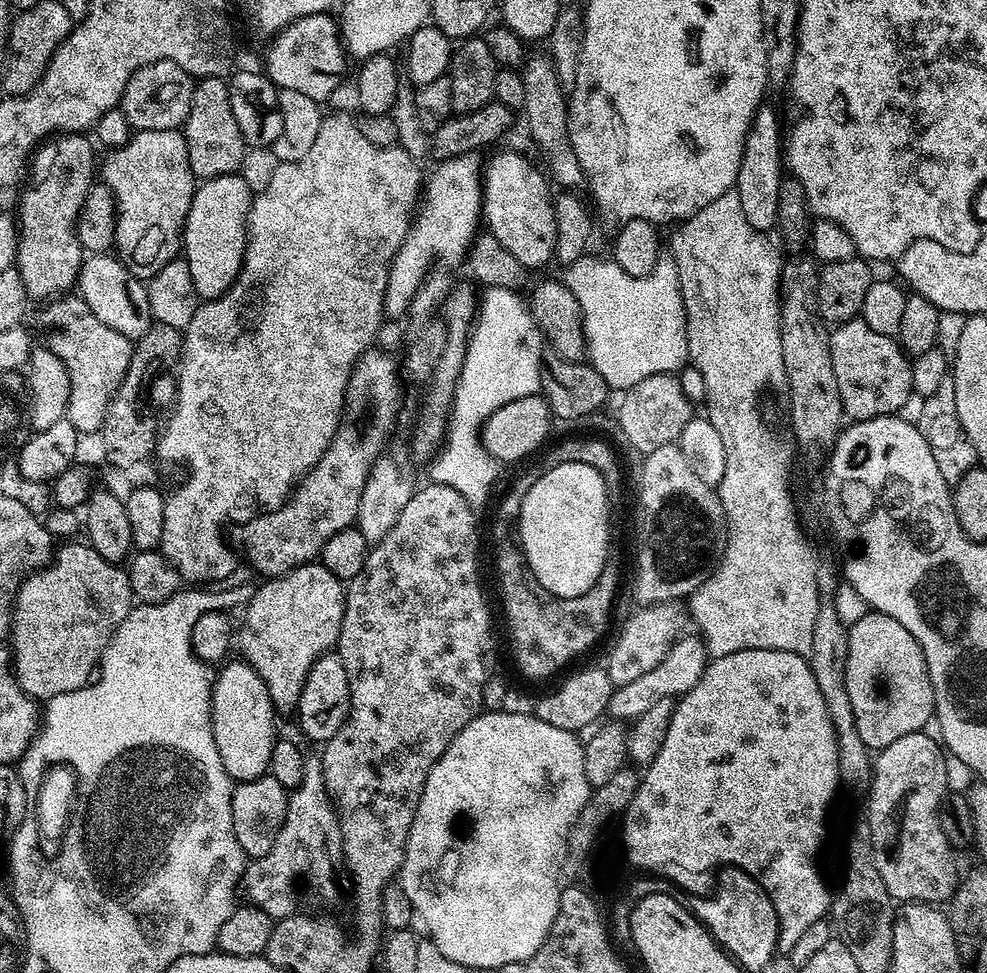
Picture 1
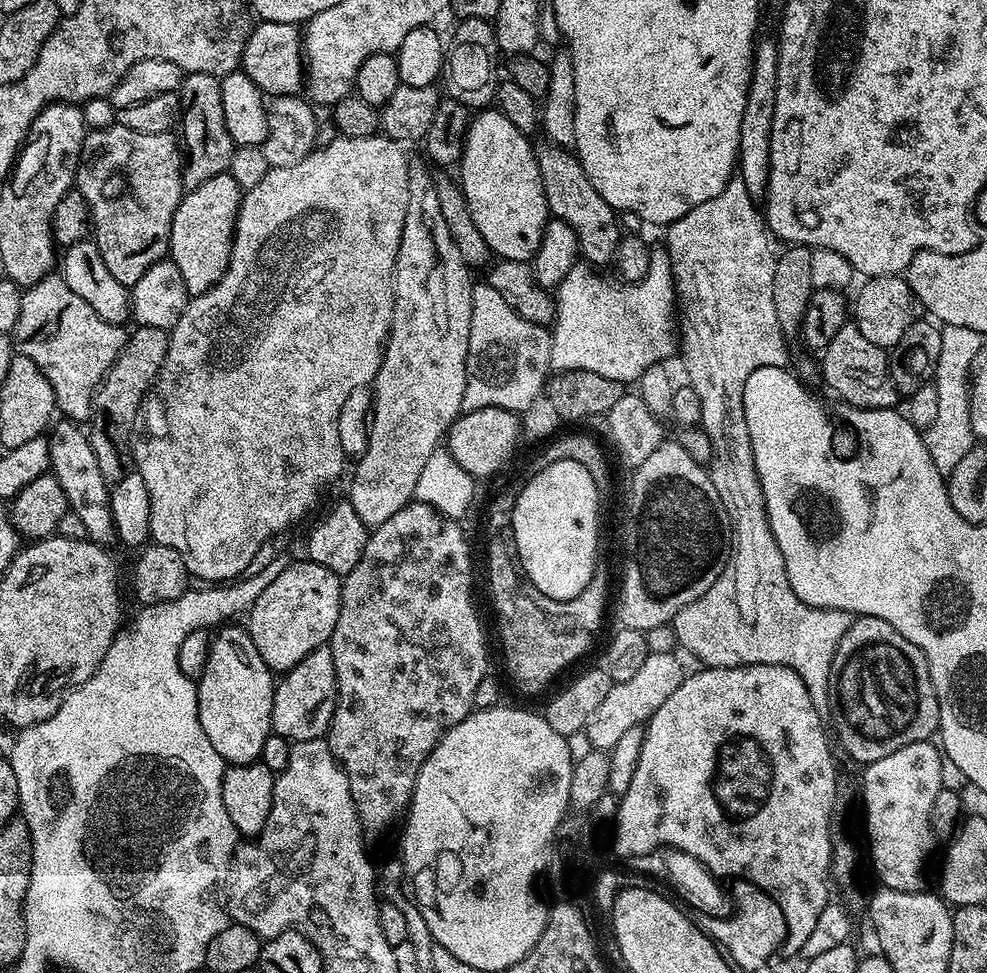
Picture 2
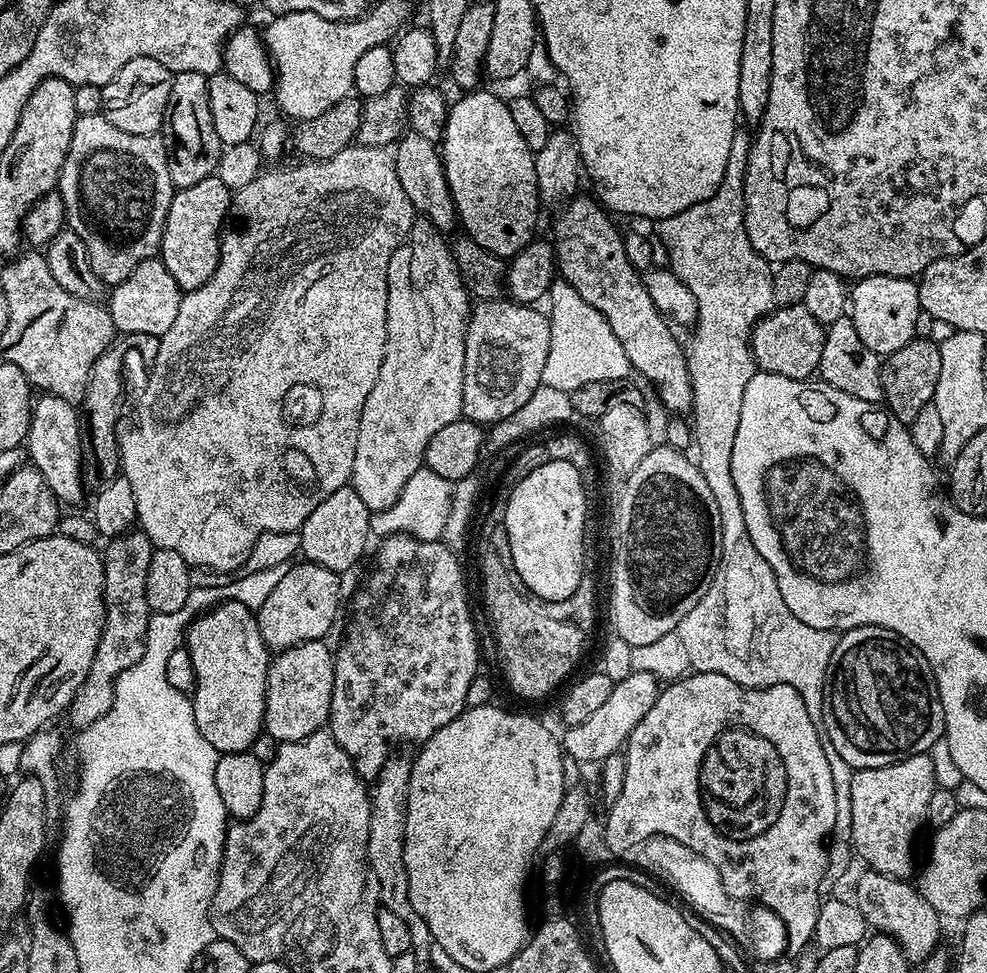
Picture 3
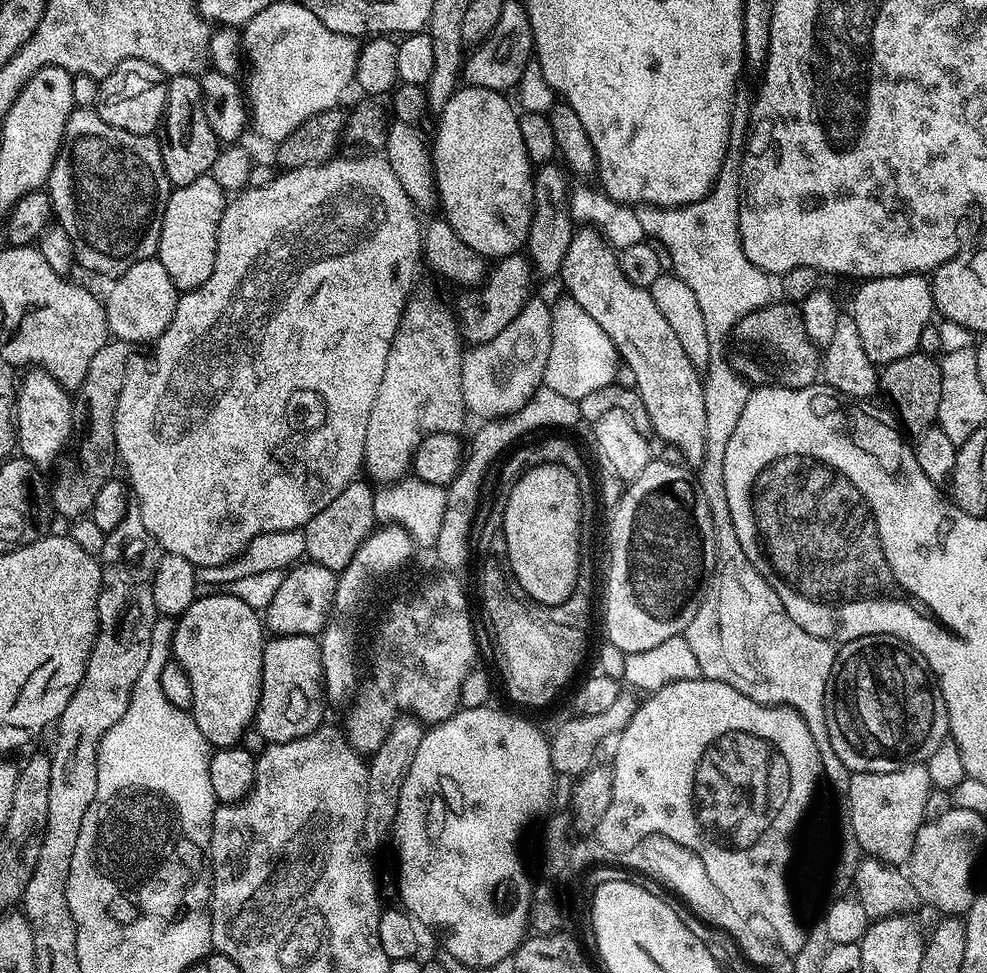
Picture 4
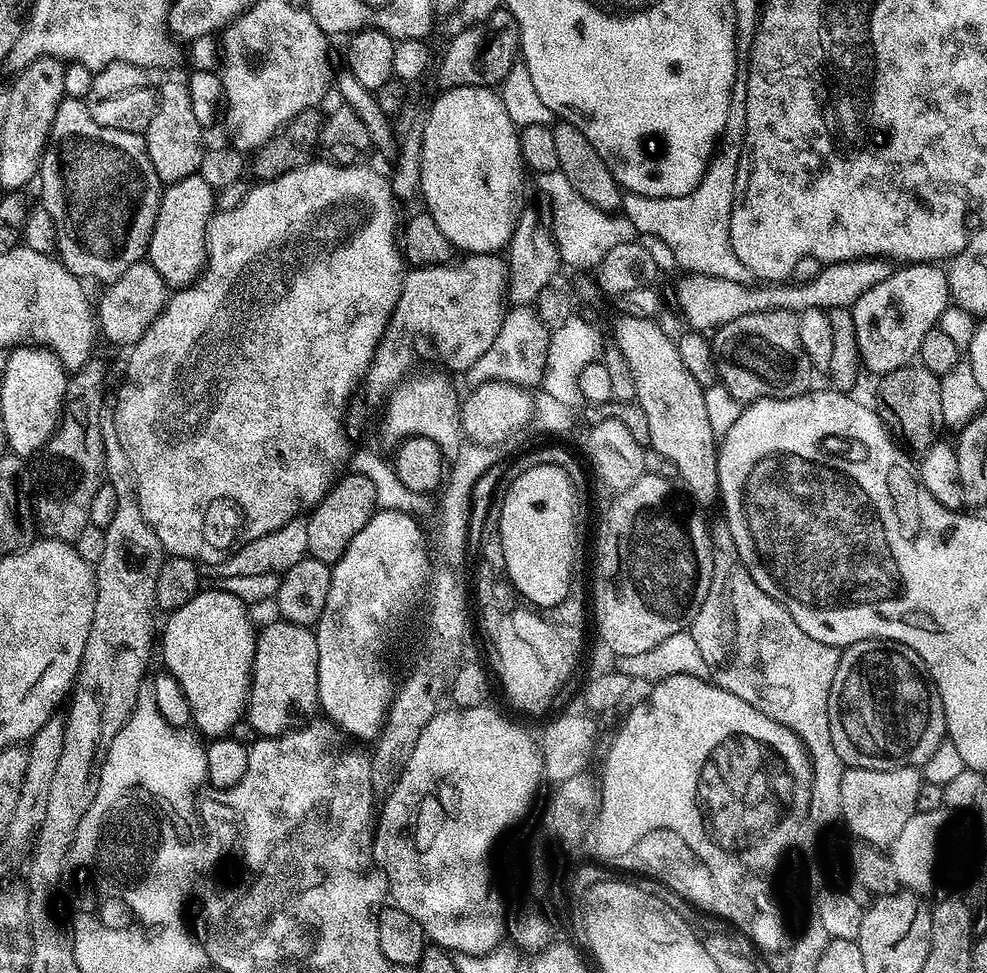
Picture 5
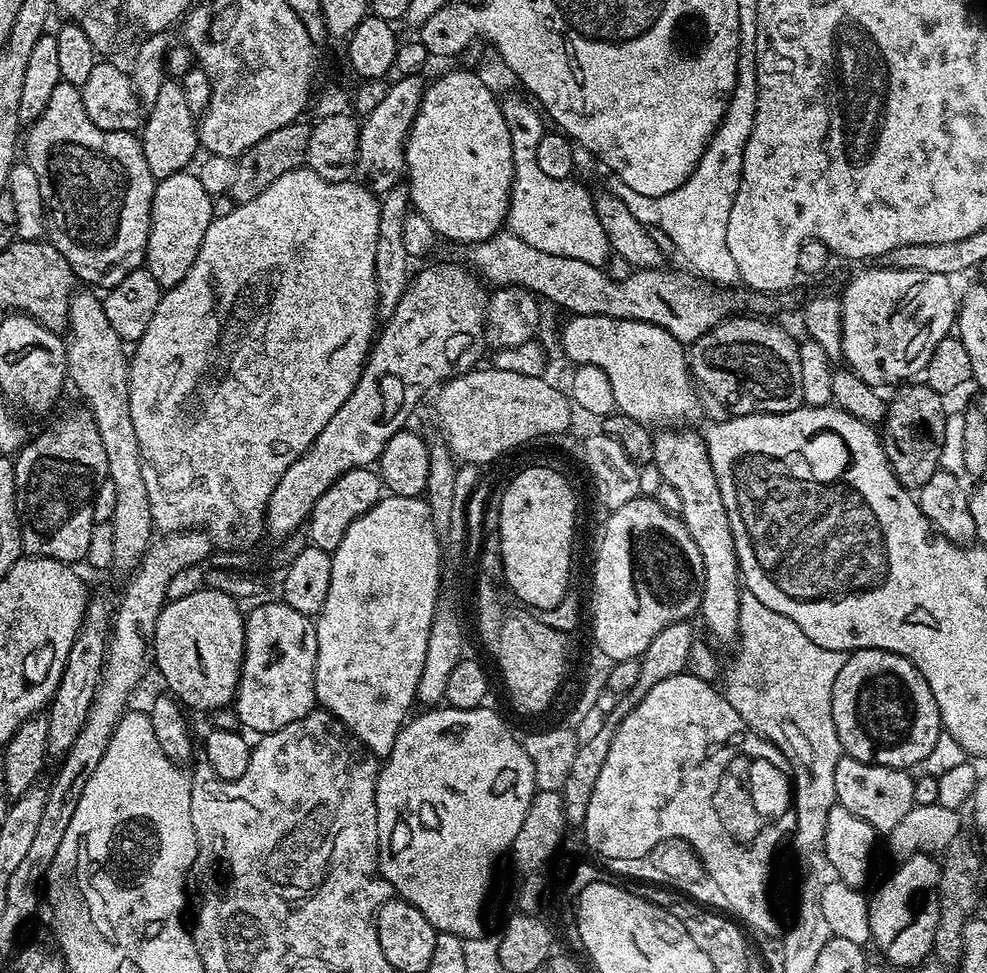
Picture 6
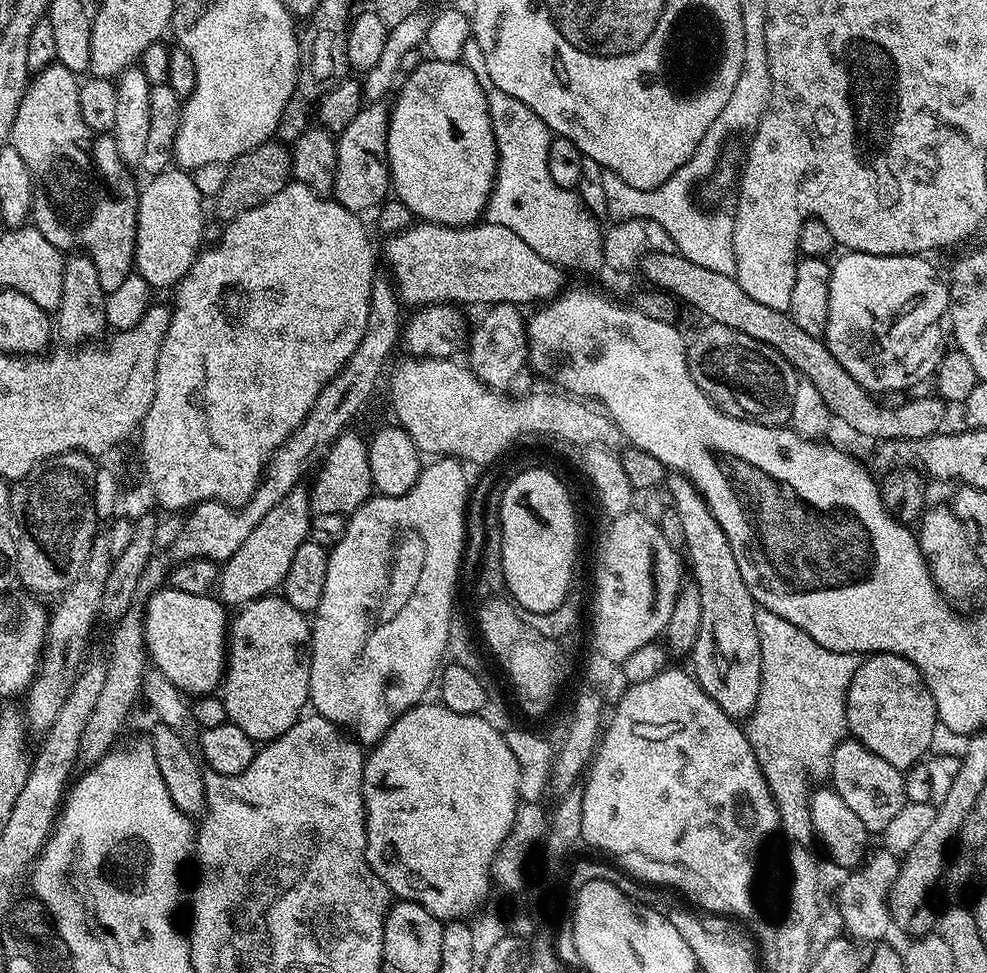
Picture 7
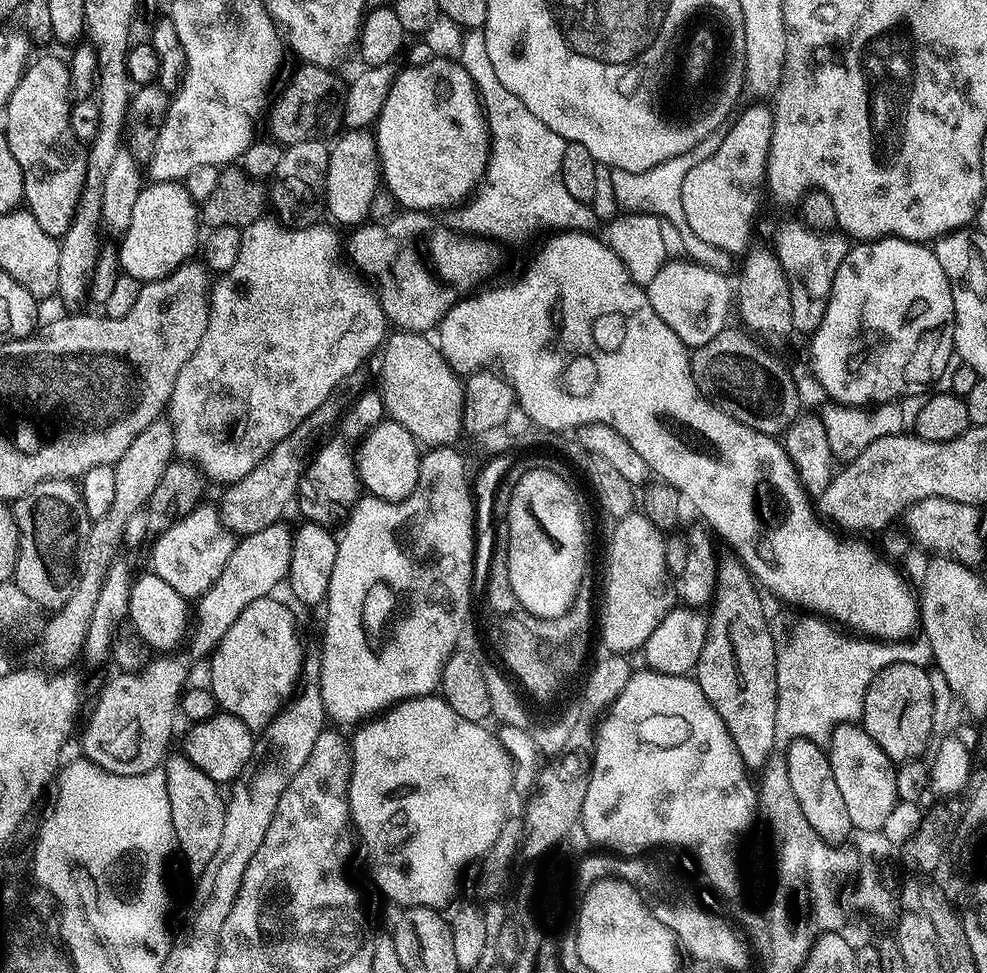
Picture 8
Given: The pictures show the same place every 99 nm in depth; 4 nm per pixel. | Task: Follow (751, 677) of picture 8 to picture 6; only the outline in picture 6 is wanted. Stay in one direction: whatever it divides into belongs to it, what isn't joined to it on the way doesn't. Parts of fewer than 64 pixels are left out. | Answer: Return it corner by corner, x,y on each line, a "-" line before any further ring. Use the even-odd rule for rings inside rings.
668,430
655,433
652,464
660,471
659,479
672,486
681,498
682,508
678,515
686,530
690,530
690,538
694,538
698,554
702,554
704,593
699,615
704,616
710,635
735,637
742,591
740,560
736,556
734,530
730,530
730,514
726,514
726,506
722,506
722,490
718,490
718,478
714,478
714,470
710,466
708,447
704,445
701,433
664,431

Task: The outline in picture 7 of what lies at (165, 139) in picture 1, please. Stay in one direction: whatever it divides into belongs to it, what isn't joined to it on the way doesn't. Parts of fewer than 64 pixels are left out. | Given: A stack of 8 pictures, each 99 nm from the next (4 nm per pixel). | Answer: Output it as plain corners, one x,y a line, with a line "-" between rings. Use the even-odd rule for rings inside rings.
55,63
31,77
18,118
14,118
10,146
22,154
22,162
32,175
31,223
50,242
61,250
83,250
94,262
105,293
114,291
122,281
133,275
136,258
136,201
138,184
127,176
126,165
116,149
111,135
90,130
82,122
80,85
77,73

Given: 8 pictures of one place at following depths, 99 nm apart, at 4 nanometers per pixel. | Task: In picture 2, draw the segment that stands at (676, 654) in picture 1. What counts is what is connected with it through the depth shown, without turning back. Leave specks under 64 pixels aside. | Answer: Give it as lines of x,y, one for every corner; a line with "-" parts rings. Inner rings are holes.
649,652
647,658
642,662
641,668
628,680
618,680
613,683
612,688
602,698
598,710
590,714
590,722
583,730
583,735
593,749
610,750
618,738
622,738
625,730
630,730
635,724
643,725
678,690
678,686
684,681
685,669
680,669
680,664
675,660
672,652
656,653

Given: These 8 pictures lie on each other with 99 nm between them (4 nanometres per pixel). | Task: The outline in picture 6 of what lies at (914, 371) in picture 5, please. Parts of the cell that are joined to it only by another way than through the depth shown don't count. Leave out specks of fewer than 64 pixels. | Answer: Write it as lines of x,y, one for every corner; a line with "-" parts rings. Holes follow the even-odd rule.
924,382
909,383
897,392
900,393
893,400
887,401
882,421
882,432
883,428
885,432
882,436
884,453
892,463
892,469
900,485
909,490
919,490
922,486
926,486
926,482
930,482
930,478
934,478
934,474
941,467
944,427
948,424
947,418
944,417
946,400

